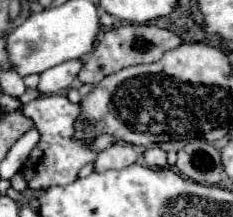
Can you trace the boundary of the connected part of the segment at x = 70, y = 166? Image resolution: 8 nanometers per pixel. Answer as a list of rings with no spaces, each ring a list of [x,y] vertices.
[[[61,94],[39,96],[39,98],[33,98],[27,106],[23,106],[21,114],[31,118],[33,128],[37,128],[41,134],[37,148],[43,152],[43,156],[35,166],[21,166],[19,170],[19,174],[27,180],[27,186],[31,190],[71,184],[77,178],[79,168],[83,168],[87,162],[93,162],[97,158],[97,150],[91,148],[89,140],[75,138],[75,120],[81,116],[81,104],[73,104],[69,102],[67,96],[61,96]]]

